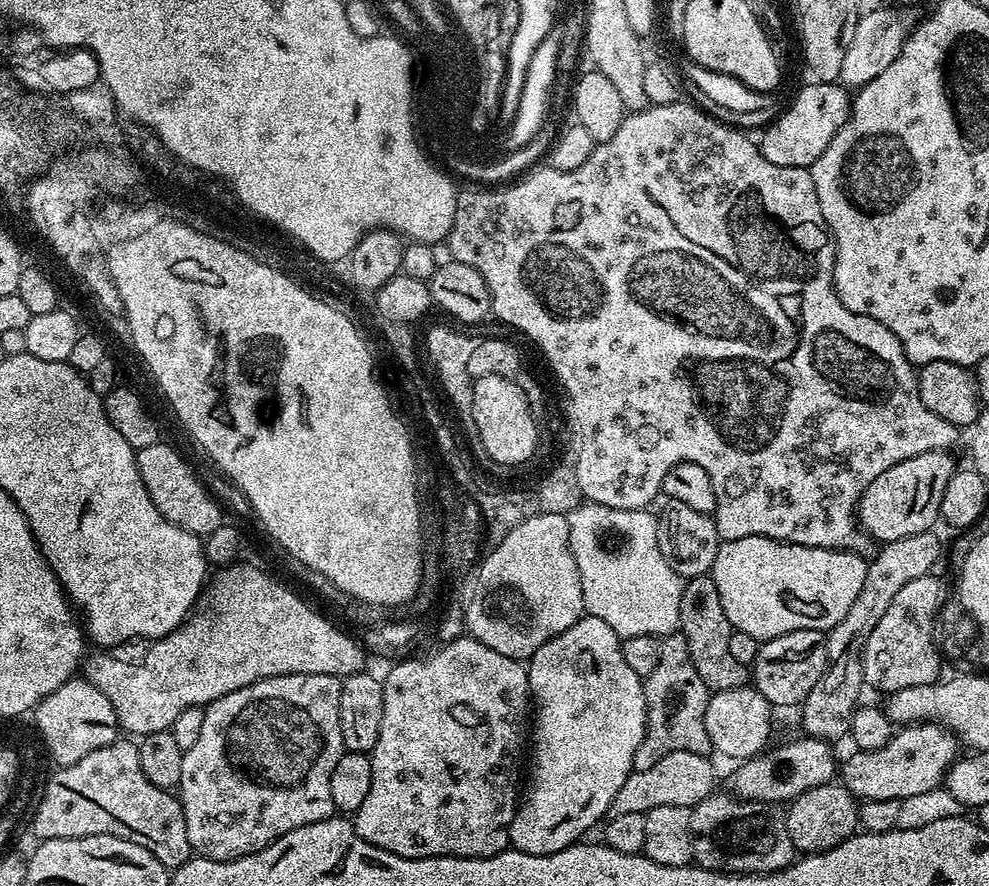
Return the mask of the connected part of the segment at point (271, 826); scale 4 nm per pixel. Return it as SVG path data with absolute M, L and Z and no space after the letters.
M299 672L285 676L268 676L265 680L254 682L242 690L234 690L204 708L202 730L199 731L194 746L184 750L182 778L178 785L178 799L182 806L182 814L186 818L186 838L190 838L190 846L197 857L205 860L237 860L270 846L278 838L282 838L282 834L298 830L298 826L310 826L310 822L322 822L336 812L334 802L330 798L330 774L334 774L338 758L346 751L342 742L342 725L338 722L340 682L341 677L330 674Z

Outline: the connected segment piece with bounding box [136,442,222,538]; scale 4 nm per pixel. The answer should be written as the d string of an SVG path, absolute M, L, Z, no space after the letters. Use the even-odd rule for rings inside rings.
M158 442L154 446L146 446L139 449L136 454L136 465L138 466L138 474L142 474L142 482L146 486L146 494L150 494L150 502L154 502L154 506L158 506L158 510L172 523L182 530L193 532L195 536L205 538L213 535L222 523L220 517L220 508L216 505L216 500L210 493L204 489L204 484L198 477L192 473L192 468L165 442Z

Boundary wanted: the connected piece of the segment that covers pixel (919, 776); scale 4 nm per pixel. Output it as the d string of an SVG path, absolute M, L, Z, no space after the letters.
M917 722L903 725L893 731L890 742L873 752L853 751L853 756L842 764L842 783L852 791L852 795L860 800L881 800L894 798L902 801L910 798L910 794L923 794L925 790L941 787L954 761L958 758L958 741L943 724L935 722Z

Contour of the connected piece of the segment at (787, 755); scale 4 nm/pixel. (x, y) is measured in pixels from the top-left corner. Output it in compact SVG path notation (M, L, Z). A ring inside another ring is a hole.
M807 734L801 737L801 740L796 740L793 744L780 744L777 748L772 746L759 756L739 761L728 780L727 787L731 795L742 800L780 804L795 800L806 794L806 790L814 790L814 786L833 783L838 776L838 760L836 764L836 756L832 753L833 745L827 740L818 740Z

